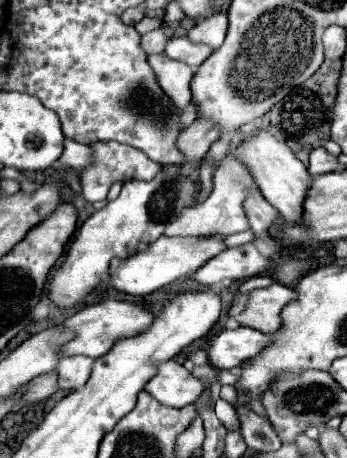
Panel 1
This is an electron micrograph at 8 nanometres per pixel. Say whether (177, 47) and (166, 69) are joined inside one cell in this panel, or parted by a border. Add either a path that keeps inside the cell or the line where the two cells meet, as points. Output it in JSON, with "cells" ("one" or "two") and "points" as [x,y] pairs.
{"cells":"two","points":[[164,53],[168,58],[184,62],[184,64],[187,64],[188,66],[190,66],[190,68],[192,68],[193,71],[195,71]]}

